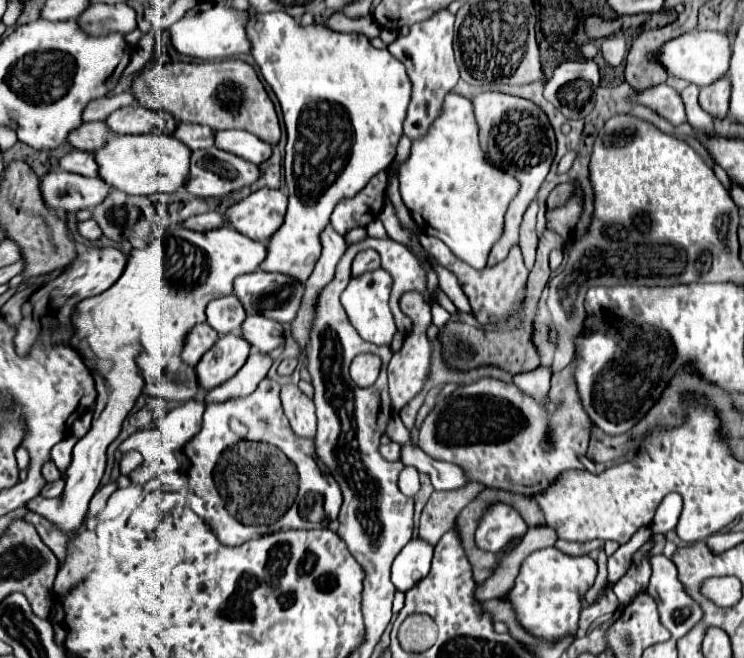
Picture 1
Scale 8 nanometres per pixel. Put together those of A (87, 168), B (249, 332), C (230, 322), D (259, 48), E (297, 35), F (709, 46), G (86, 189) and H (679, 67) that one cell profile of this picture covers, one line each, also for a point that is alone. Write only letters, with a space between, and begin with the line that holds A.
A
B
C
D E
F H
G

